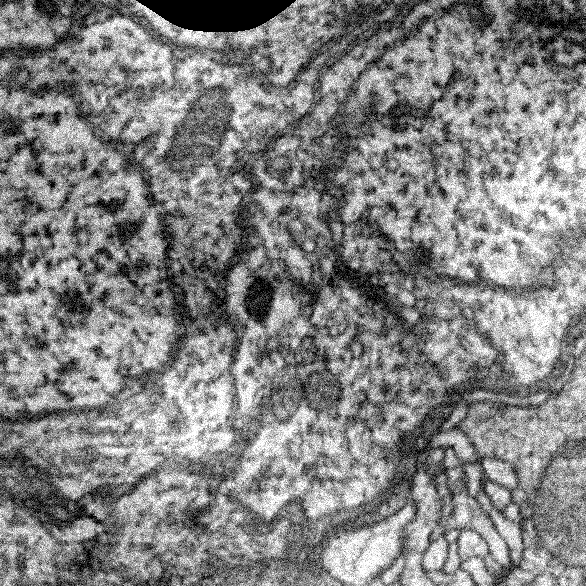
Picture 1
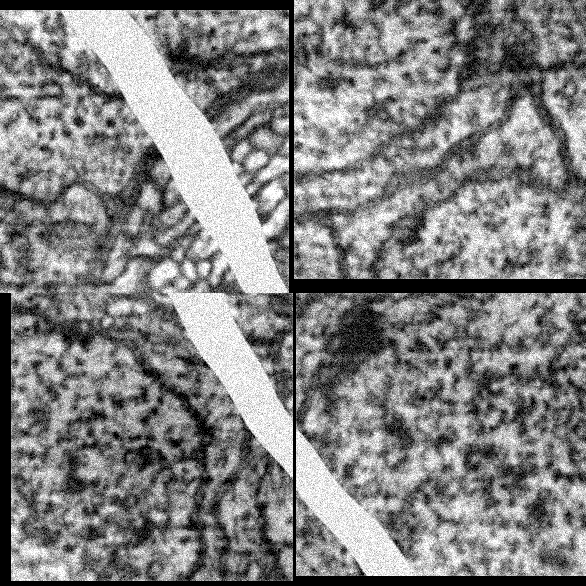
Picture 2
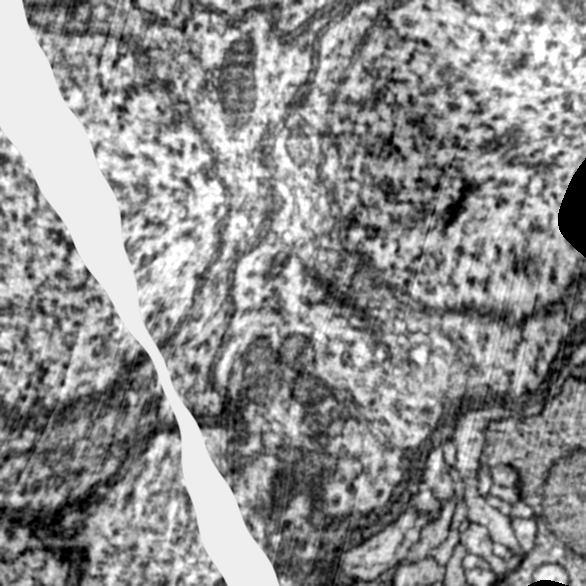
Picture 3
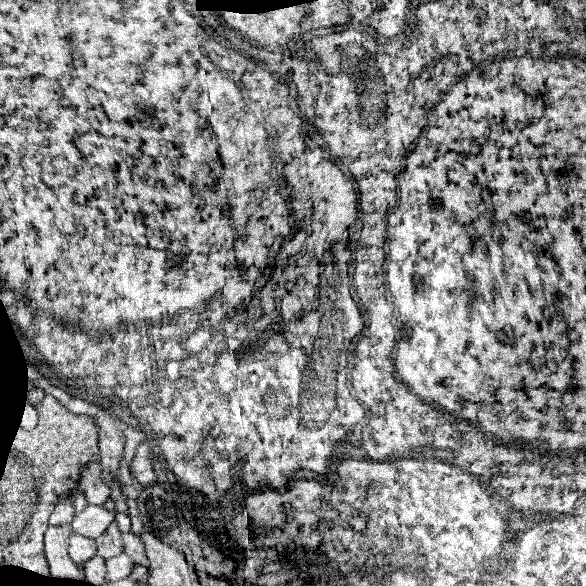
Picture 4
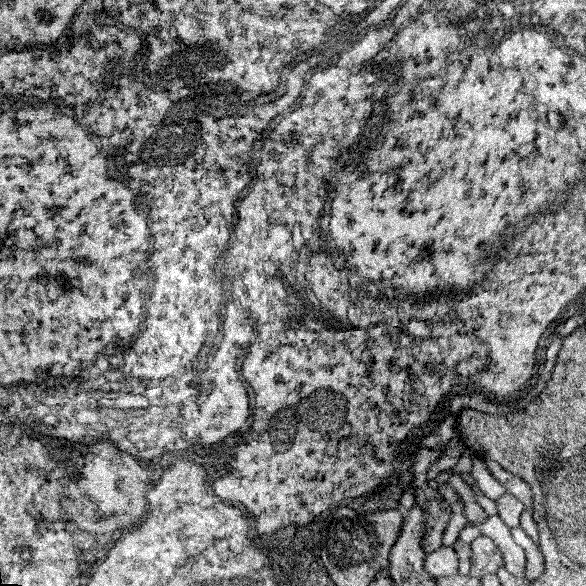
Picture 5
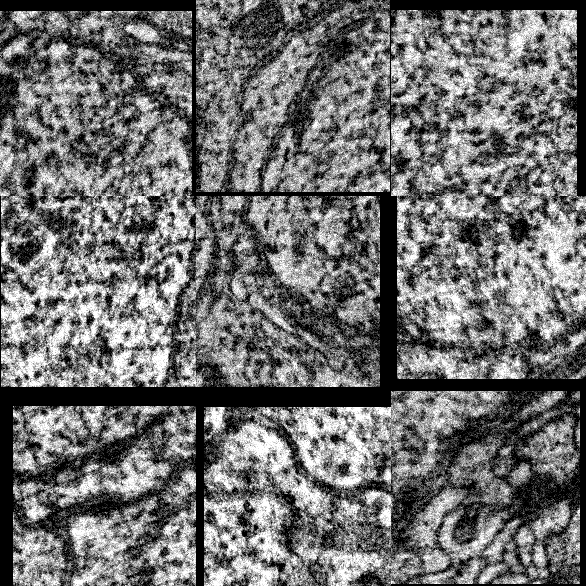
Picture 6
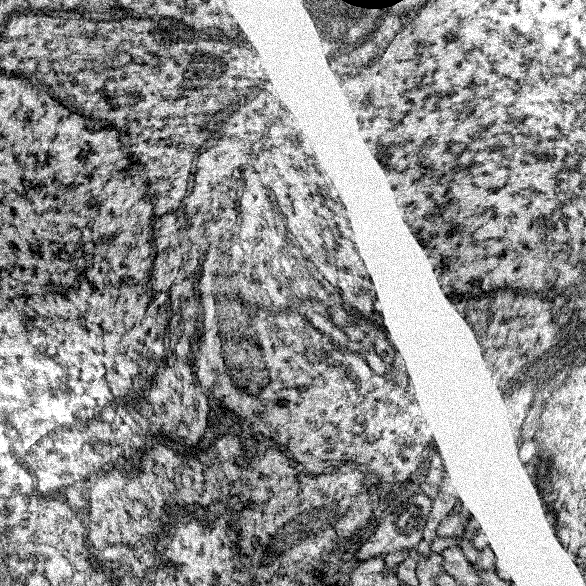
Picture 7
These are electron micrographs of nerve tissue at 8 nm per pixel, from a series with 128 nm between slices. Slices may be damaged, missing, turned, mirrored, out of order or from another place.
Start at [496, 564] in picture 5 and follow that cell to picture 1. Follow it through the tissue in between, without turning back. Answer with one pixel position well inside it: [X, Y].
[471, 545]

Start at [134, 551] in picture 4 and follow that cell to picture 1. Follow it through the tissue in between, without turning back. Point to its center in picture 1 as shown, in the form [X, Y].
[434, 559]

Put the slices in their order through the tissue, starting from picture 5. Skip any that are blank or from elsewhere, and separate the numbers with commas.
5, 1, 3, 4, 7, 6, 2

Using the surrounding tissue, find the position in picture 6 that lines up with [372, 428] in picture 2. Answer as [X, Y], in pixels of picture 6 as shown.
[335, 156]

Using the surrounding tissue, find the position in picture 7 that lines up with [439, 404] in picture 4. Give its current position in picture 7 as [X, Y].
[140, 366]

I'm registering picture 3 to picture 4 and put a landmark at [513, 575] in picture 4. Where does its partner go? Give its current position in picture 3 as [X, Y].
[44, 585]

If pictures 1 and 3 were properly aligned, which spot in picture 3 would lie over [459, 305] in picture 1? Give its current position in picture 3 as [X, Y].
[450, 318]

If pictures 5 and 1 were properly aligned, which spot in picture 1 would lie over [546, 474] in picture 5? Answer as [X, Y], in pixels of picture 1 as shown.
[544, 466]

